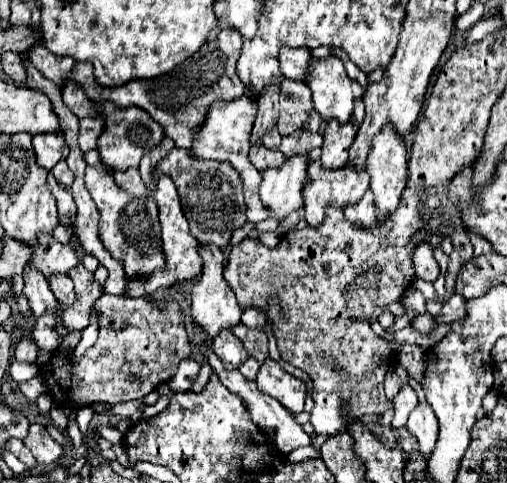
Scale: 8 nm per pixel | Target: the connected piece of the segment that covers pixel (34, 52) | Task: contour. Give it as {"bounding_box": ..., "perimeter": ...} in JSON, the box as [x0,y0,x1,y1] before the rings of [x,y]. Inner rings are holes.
{"bounding_box":[28,43,74,87],"perimeter":[[[38,43],[34,49],[30,49],[30,51],[28,51],[28,57],[30,57],[30,61],[34,63],[34,67],[36,67],[46,79],[54,81],[58,87],[62,87],[62,85],[68,81],[66,77],[70,75],[72,65],[74,65],[72,57],[56,57],[54,53],[50,53],[50,51],[46,49],[44,43]]]}

